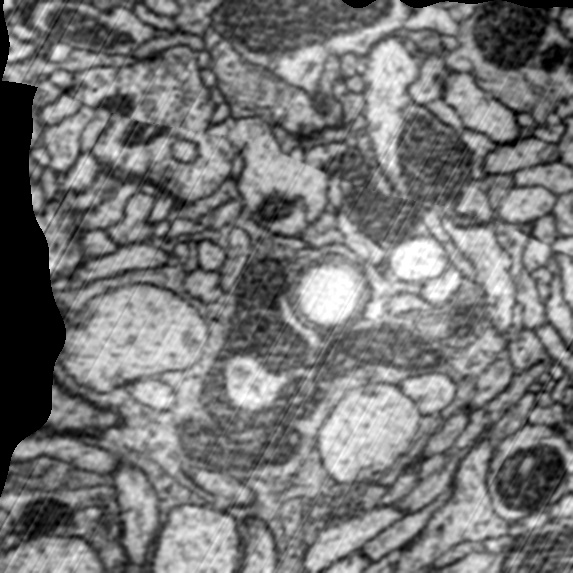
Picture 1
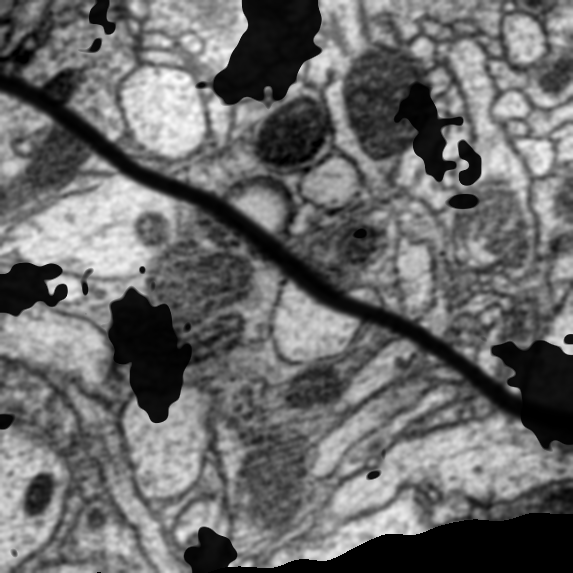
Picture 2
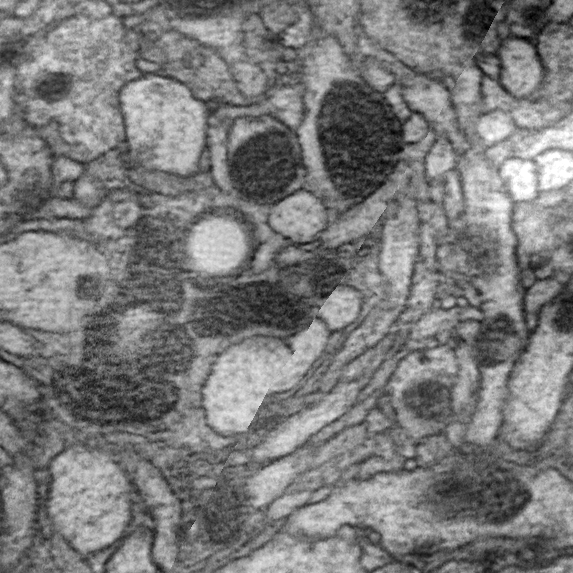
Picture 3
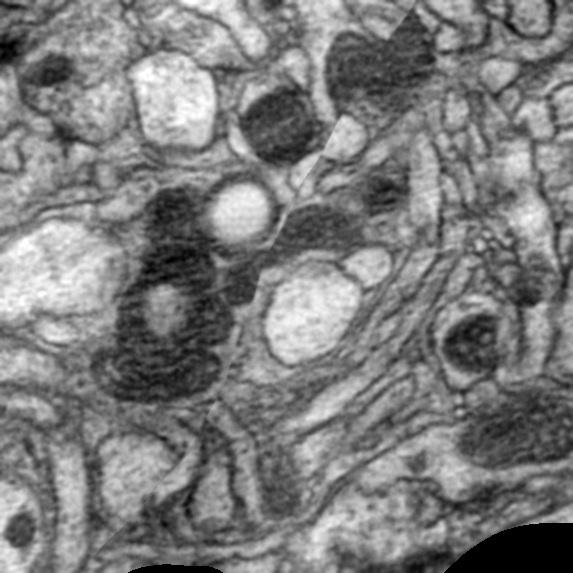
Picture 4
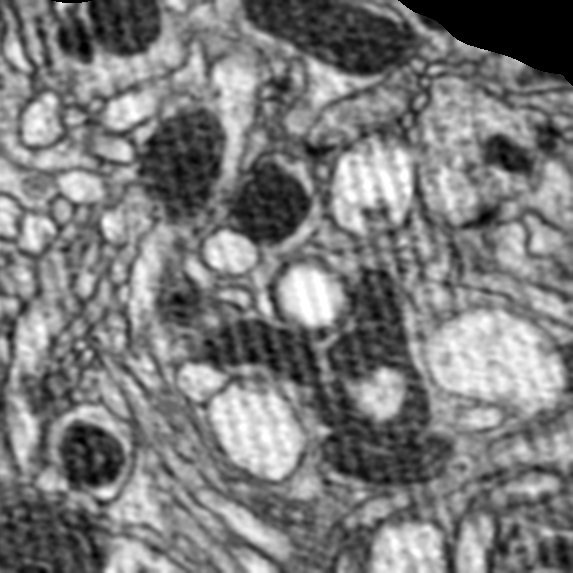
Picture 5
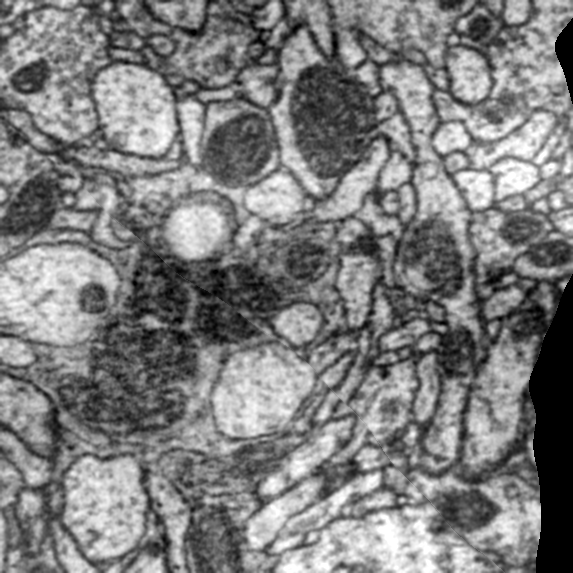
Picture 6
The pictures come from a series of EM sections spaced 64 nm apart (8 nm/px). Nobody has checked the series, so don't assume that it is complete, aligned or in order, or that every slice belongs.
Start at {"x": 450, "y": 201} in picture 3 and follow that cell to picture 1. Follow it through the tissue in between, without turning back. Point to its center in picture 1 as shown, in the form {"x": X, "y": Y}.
{"x": 560, "y": 315}

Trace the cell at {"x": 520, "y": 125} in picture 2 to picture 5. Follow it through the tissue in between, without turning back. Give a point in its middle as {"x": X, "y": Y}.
{"x": 60, "y": 213}

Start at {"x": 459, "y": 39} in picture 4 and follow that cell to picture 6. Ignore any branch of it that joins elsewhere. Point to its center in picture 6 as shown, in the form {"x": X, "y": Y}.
{"x": 386, "y": 105}

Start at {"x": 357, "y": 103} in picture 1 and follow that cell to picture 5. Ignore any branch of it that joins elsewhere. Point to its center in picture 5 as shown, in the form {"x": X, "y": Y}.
{"x": 269, "y": 108}

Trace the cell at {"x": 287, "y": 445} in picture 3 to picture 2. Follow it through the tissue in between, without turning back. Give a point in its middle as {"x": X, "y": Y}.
{"x": 389, "y": 363}

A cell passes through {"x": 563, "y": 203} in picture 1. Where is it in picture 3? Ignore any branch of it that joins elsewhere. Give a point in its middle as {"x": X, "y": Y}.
{"x": 571, "y": 133}

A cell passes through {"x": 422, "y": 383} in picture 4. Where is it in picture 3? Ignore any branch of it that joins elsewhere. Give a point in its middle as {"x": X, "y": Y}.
{"x": 387, "y": 449}

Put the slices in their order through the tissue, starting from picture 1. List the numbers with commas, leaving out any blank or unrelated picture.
1, 5, 4, 3, 6, 2

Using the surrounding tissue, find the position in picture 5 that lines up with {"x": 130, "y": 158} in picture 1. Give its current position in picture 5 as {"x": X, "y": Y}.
{"x": 528, "y": 188}

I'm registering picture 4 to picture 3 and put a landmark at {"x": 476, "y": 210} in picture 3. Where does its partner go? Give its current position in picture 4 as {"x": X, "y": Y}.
{"x": 498, "y": 151}

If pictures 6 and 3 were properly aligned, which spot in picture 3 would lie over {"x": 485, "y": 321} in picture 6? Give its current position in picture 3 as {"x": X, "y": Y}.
{"x": 525, "y": 309}

